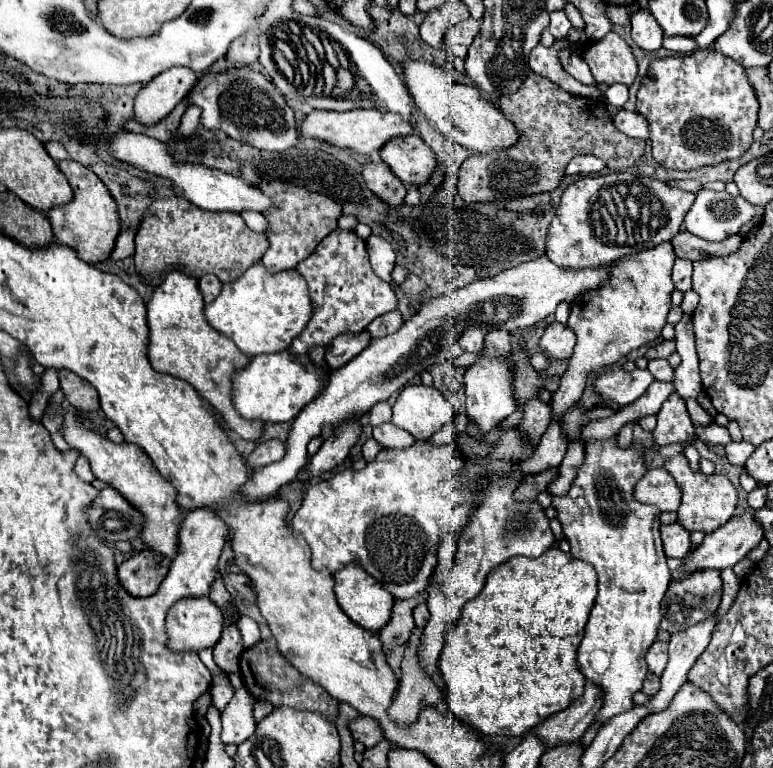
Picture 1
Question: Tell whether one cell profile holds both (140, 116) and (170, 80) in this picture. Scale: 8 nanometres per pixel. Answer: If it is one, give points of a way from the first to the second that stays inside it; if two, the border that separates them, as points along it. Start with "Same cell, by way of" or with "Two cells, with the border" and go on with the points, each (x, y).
Same cell, by way of (143, 116)

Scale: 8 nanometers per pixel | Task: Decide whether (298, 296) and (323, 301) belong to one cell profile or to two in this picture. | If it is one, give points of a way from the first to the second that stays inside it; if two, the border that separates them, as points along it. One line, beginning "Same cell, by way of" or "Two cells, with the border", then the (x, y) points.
Two cells, with the border (288, 349), (292, 342), (304, 331), (314, 311), (308, 283), (296, 269)

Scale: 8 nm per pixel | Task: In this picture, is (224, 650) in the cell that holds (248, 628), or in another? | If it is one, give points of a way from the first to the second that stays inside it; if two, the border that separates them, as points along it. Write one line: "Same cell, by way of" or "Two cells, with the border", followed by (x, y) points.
Two cells, with the border (239, 615), (237, 627), (240, 631), (240, 636), (242, 637), (242, 644), (244, 645), (245, 649)

